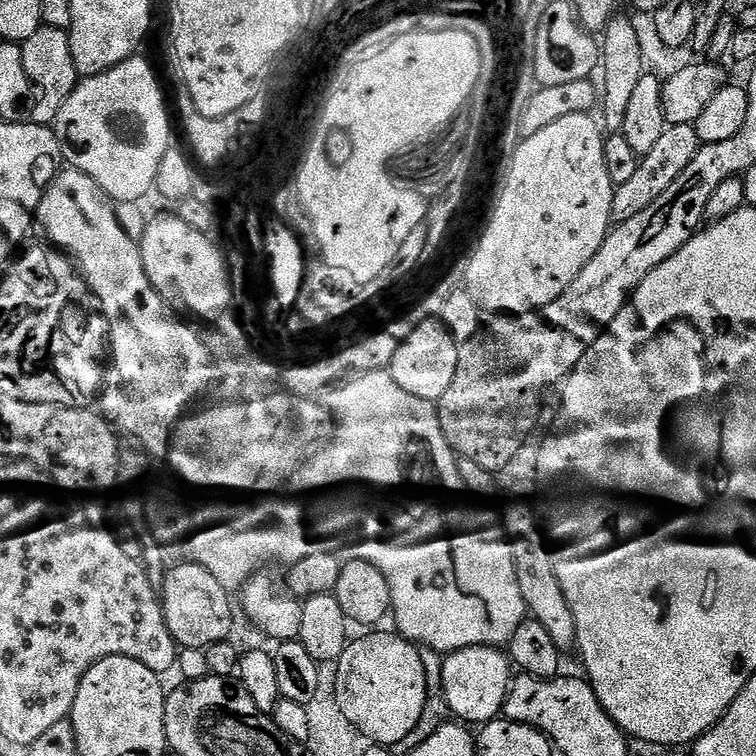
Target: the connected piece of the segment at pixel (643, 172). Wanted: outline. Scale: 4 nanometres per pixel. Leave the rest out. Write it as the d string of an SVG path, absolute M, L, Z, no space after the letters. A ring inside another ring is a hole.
M668 124L662 138L658 138L658 143L650 149L650 154L646 154L640 160L634 175L627 182L616 185L612 207L613 221L616 224L626 222L642 214L642 210L646 210L646 206L652 205L657 198L662 198L662 194L670 190L674 178L678 178L678 174L682 174L682 170L686 170L686 166L694 162L694 154L698 154L700 146L695 124Z

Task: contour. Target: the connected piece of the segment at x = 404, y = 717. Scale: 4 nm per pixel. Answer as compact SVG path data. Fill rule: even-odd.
M372 630L366 638L351 641L337 660L337 698L342 714L354 724L368 741L376 746L393 746L402 742L418 725L426 704L426 672L423 669L421 649L395 631Z

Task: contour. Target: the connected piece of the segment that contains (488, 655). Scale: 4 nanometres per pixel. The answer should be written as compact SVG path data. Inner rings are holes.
M463 648L443 657L442 686L451 715L465 725L483 726L504 711L508 690L512 687L514 668L500 648Z

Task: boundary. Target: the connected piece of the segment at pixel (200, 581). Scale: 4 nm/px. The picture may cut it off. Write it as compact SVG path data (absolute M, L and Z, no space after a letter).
M185 562L177 568L169 567L164 582L159 585L160 606L164 609L166 626L181 649L207 650L211 644L229 639L232 632L233 597L224 589L222 582L202 566Z

